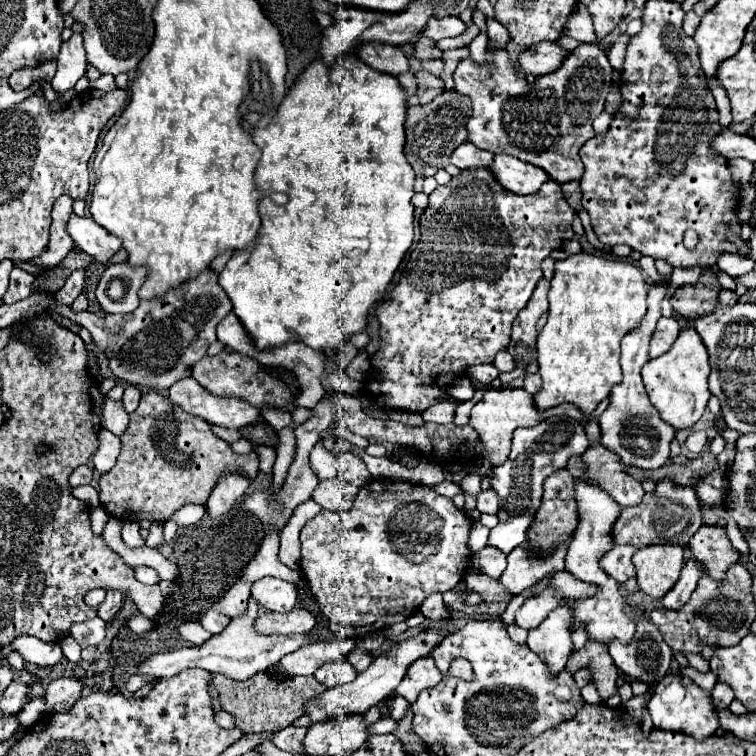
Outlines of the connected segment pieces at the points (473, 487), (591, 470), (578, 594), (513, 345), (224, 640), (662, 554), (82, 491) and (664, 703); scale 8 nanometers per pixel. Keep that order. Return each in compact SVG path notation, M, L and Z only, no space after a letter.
M468 474L460 483L463 491L470 495L478 495L481 492L481 478L475 474Z
M600 441L592 443L584 453L582 461L586 465L586 477L594 481L600 489L604 489L618 505L634 505L640 503L644 497L642 483L632 477L626 469L628 465L622 459L604 447Z
M568 571L554 573L552 579L550 579L550 583L548 583L548 589L560 591L566 601L570 601L570 599L586 599L586 597L594 597L594 595L600 593L600 587L598 585L580 581L580 579L576 579Z
M540 279L528 305L518 313L514 321L508 353L514 357L516 369L526 369L532 361L536 361L536 321L548 309L548 289L550 283Z
M252 595L248 599L248 613L242 617L234 617L230 621L230 625L220 633L220 635L212 635L206 643L198 645L198 647L188 647L188 649L178 649L178 651L168 651L168 653L156 653L150 655L146 661L142 661L136 667L136 675L142 677L154 677L154 679L162 679L162 677L174 677L180 671L184 671L186 667L198 667L210 673L222 673L230 679L248 679L258 671L266 671L272 665L276 665L284 655L298 651L300 647L312 645L312 643L320 643L324 641L322 637L310 633L294 633L294 635L258 635L254 631L254 622L258 617L258 603Z
M650 545L638 549L632 561L640 589L654 599L662 599L680 577L684 549L680 545Z
M91 485L72 487L72 494L86 503L88 507L96 507L100 505L99 494Z
M668 673L654 687L654 699L650 699L648 703L648 713L656 729L692 735L694 739L706 739L714 735L714 731L718 729L718 717L714 717L714 705L712 705L710 693L704 693L690 679L674 675L674 673Z

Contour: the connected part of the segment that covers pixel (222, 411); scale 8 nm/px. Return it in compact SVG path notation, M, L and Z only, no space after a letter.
M182 379L168 389L168 397L172 403L180 405L186 413L198 415L208 423L216 423L220 427L240 429L244 425L252 425L260 421L260 411L242 403L242 399L222 399L210 395L196 379Z

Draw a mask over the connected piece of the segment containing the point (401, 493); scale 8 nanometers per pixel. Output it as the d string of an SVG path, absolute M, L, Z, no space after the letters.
M374 479L364 485L356 497L356 503L346 513L320 511L300 531L302 559L300 565L306 573L310 589L318 599L320 611L330 621L332 631L338 637L362 637L376 629L386 629L394 623L406 621L422 601L440 591L450 591L464 577L470 567L470 533L472 521L456 509L452 499L438 495L434 489L408 483Z

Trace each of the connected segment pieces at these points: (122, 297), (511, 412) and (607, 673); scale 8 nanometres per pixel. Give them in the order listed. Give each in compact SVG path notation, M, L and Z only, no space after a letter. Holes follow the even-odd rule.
M118 263L108 267L96 287L96 299L100 303L100 307L106 313L130 313L138 307L140 299L138 299L138 287L142 285L142 275L146 275L146 271L134 271L128 263ZM118 279L118 301L110 299L108 295L108 287L110 283Z
M488 389L488 391L484 391L482 399L472 407L470 425L478 431L480 441L484 443L484 457L492 465L502 465L504 459L510 455L510 441L512 441L514 429L518 429L518 427L532 427L532 425L540 423L542 419L562 415L566 415L582 423L591 420L597 421L598 417L608 407L609 402L610 396L601 401L595 411L586 416L575 405L570 403L564 403L541 411L534 405L534 397L528 397L528 393L524 389Z
M586 641L586 645L580 651L572 651L566 663L566 669L570 673L578 671L580 667L590 667L592 669L592 681L602 697L602 701L610 699L618 687L616 687L616 665L610 659L606 645L598 641Z

